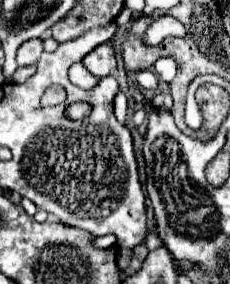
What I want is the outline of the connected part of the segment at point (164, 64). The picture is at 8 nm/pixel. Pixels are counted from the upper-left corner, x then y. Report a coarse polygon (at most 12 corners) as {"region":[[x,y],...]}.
{"region":[[171,57],[157,59],[153,69],[159,81],[171,83],[177,63]]}

